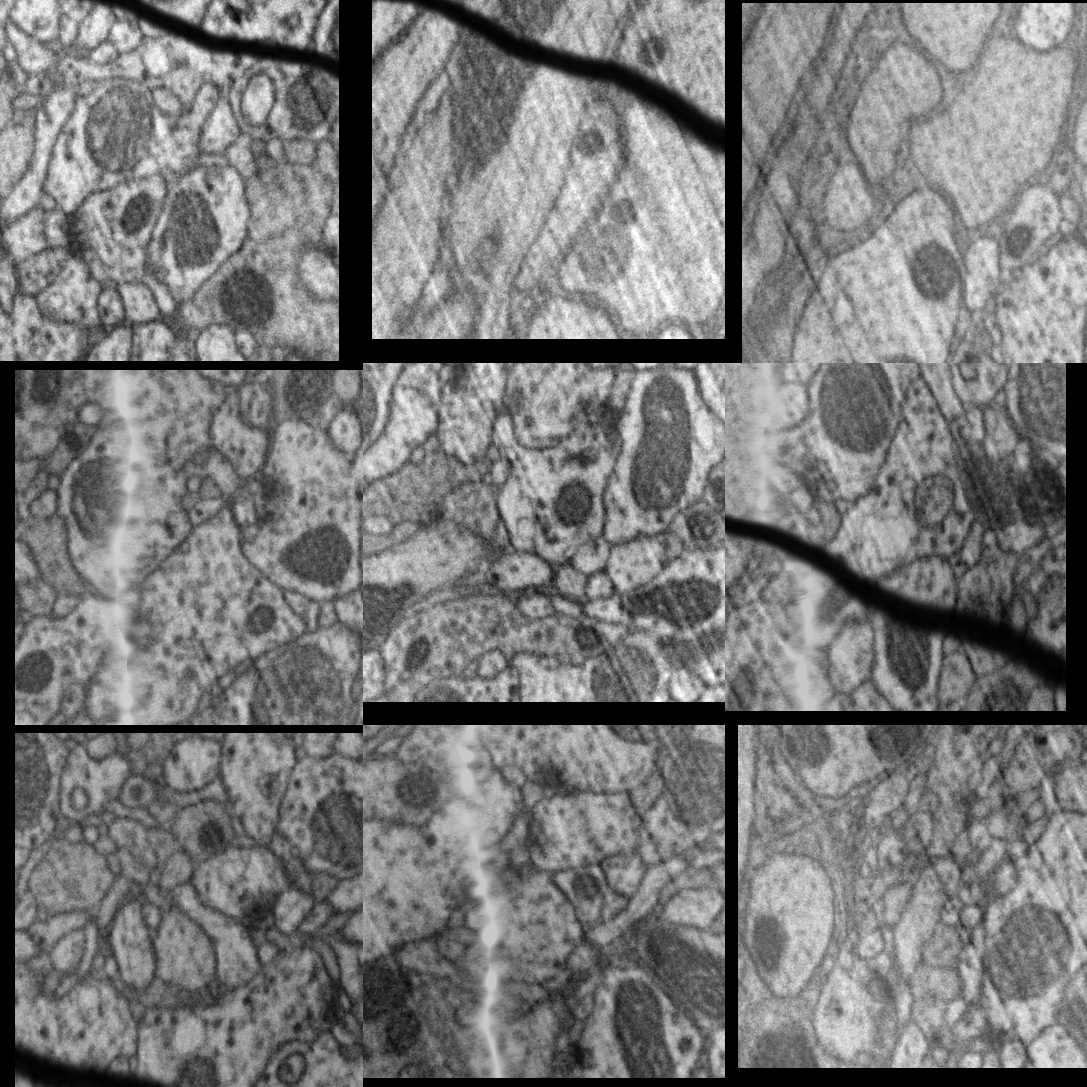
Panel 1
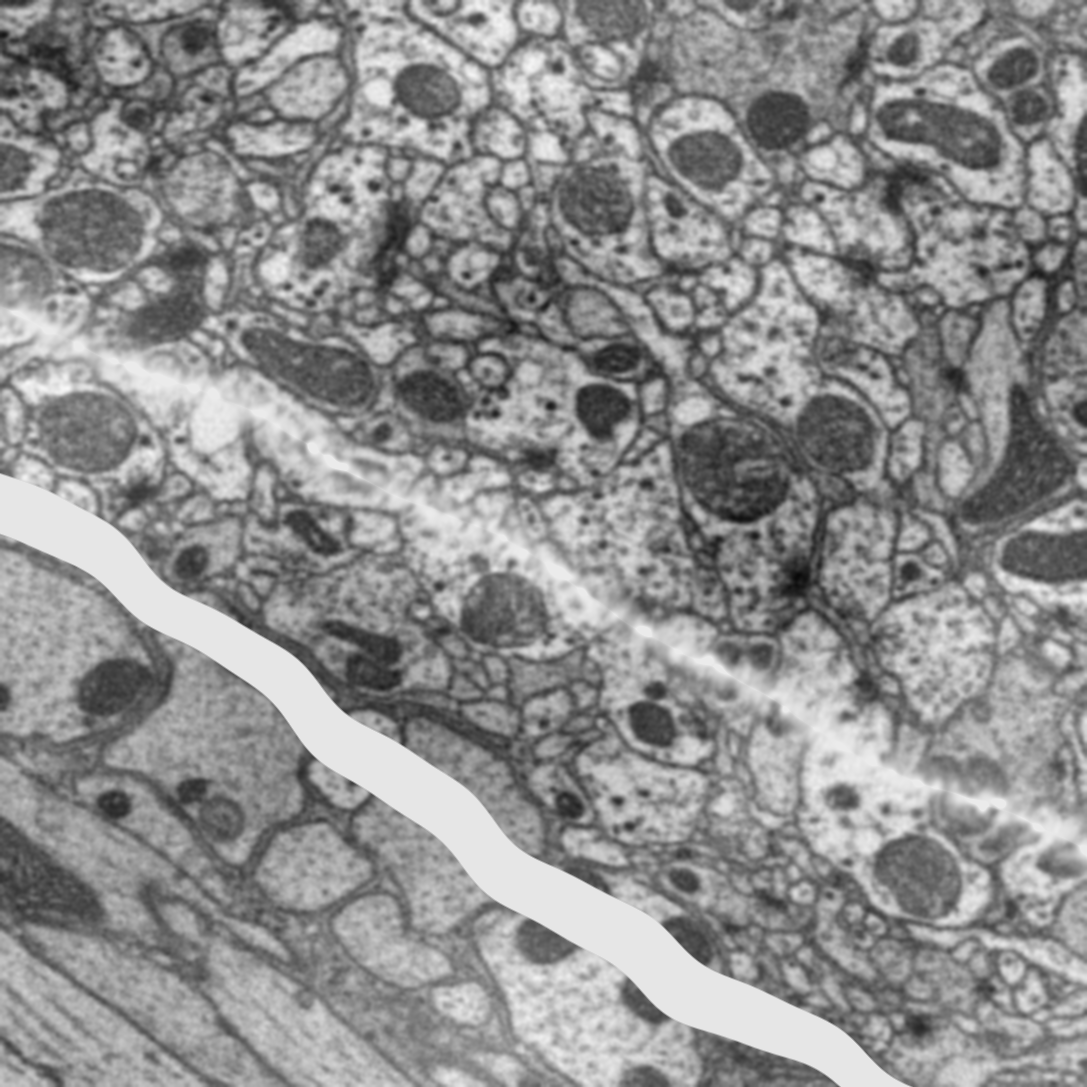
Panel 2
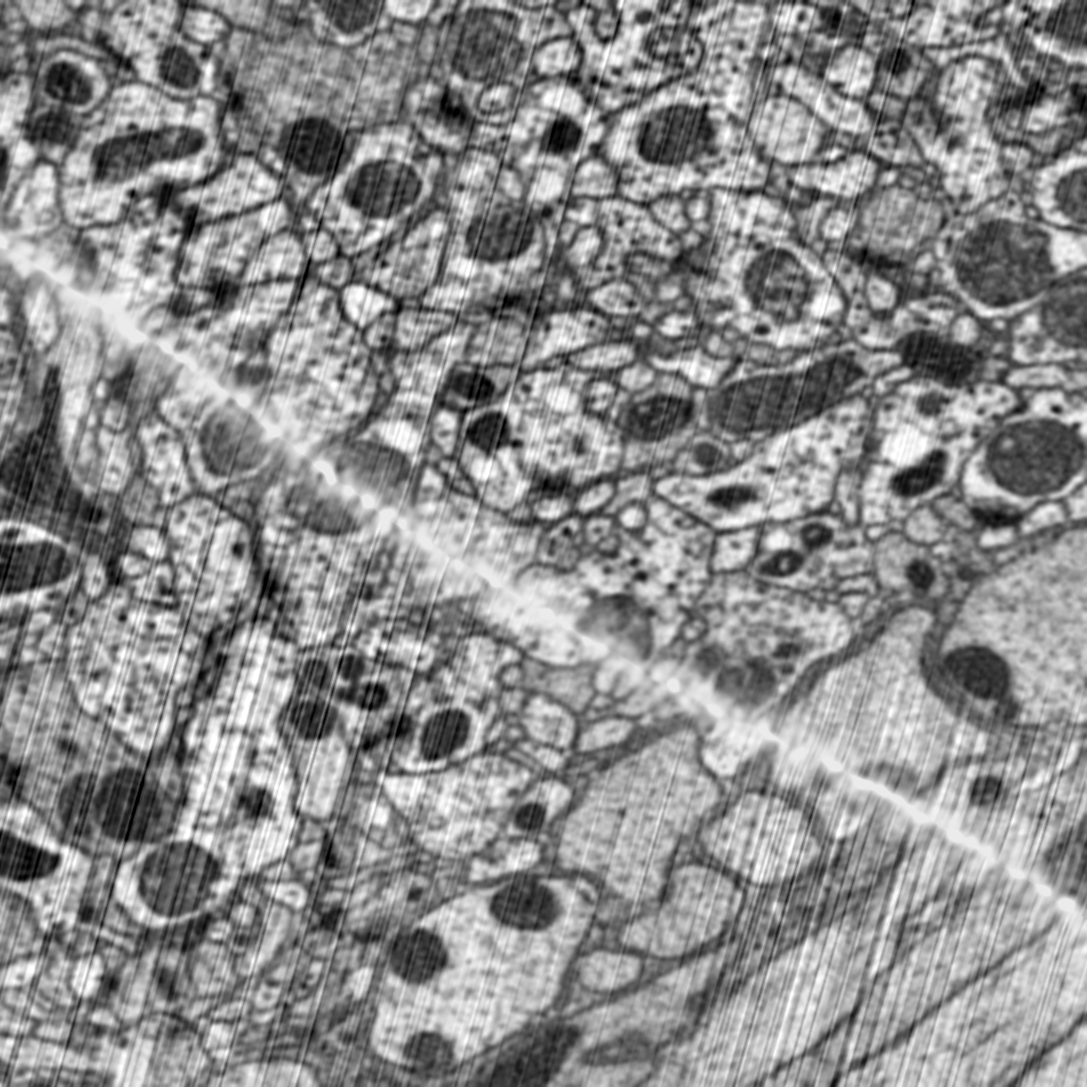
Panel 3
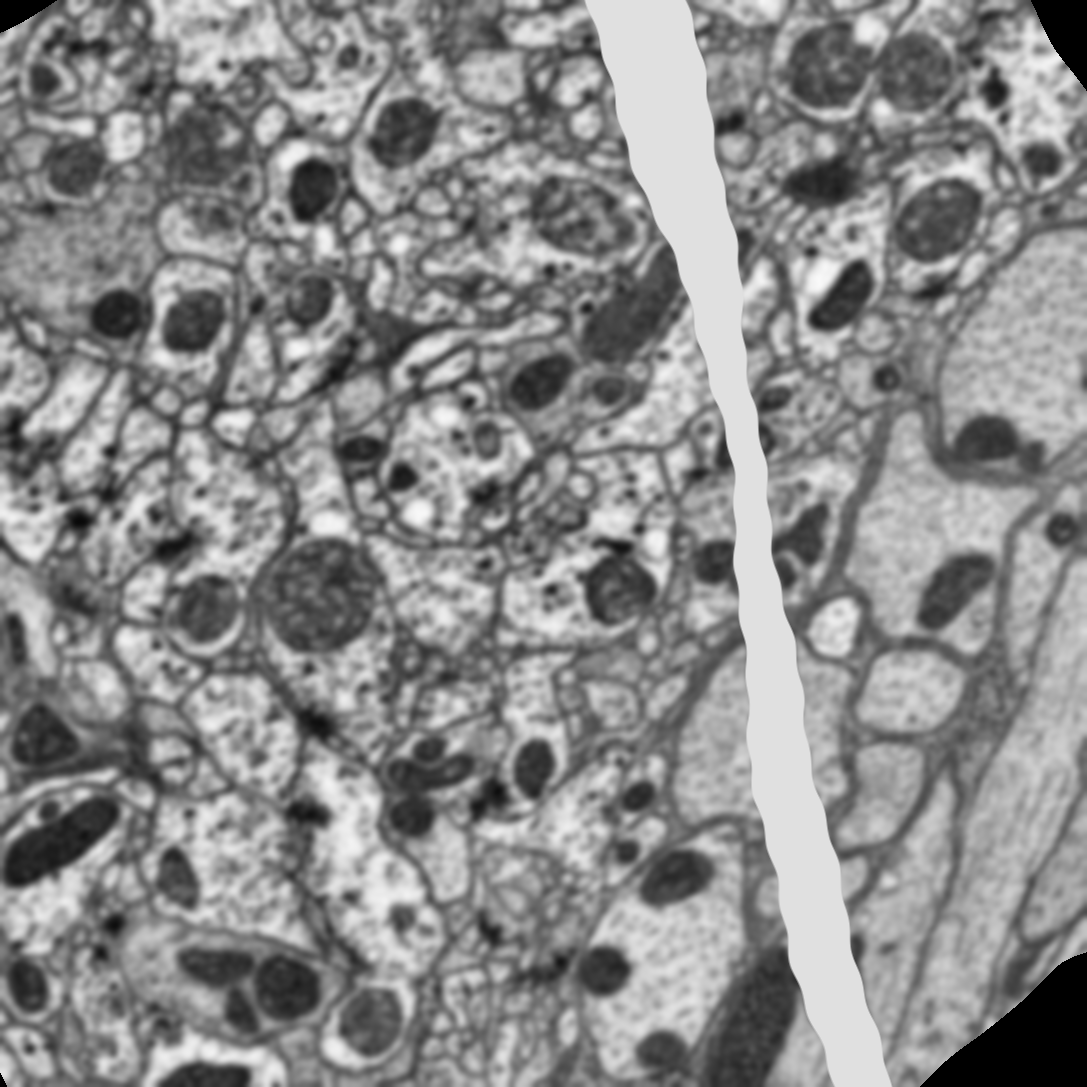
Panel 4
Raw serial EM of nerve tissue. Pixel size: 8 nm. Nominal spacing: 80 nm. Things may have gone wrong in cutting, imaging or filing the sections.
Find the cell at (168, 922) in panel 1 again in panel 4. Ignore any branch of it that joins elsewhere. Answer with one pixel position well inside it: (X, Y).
(487, 78)

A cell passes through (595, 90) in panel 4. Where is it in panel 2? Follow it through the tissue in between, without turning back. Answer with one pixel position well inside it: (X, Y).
(267, 142)

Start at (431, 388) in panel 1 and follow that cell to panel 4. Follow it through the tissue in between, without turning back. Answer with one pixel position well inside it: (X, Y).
(144, 592)

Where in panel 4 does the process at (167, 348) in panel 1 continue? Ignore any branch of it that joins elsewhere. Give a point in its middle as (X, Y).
(142, 435)

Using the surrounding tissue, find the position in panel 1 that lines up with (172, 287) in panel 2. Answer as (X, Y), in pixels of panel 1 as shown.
(1016, 486)

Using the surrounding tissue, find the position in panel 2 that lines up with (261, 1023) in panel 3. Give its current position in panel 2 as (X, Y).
(840, 1016)

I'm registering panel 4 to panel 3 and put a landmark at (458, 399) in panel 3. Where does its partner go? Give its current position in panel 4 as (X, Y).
(359, 465)

